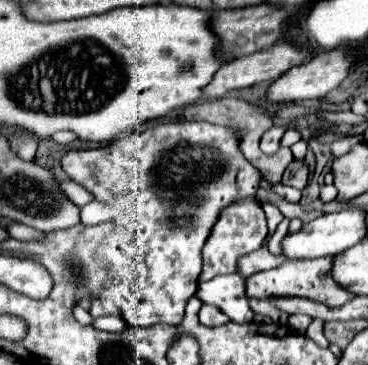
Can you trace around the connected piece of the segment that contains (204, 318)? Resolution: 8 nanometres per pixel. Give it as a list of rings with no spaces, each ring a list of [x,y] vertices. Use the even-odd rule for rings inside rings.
[[[203,304],[201,312],[199,312],[199,320],[205,326],[223,326],[223,324],[231,322],[223,312],[219,312],[219,308],[209,306],[209,304]]]

